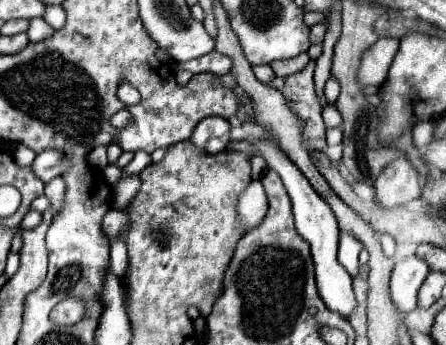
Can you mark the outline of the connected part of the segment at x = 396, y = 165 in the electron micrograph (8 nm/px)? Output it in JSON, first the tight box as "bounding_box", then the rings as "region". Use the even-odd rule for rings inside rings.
{"bounding_box":[373,156,421,208],"region":[[[399,156],[389,166],[385,166],[373,188],[375,200],[383,208],[397,208],[421,196],[419,174],[405,156]]]}

